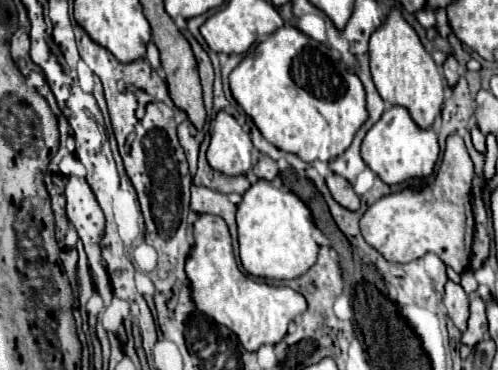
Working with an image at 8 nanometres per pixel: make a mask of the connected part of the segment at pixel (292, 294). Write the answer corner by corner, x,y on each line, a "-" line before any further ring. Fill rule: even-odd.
203,214
193,224
195,244
185,262
185,272
189,278
191,300
195,308
205,316
213,318
217,324
227,326
237,334
241,346
255,352
263,344
277,344
287,334
289,322
307,310
307,302
301,294
285,286
269,286
265,282
253,280
237,268
229,228
223,218

